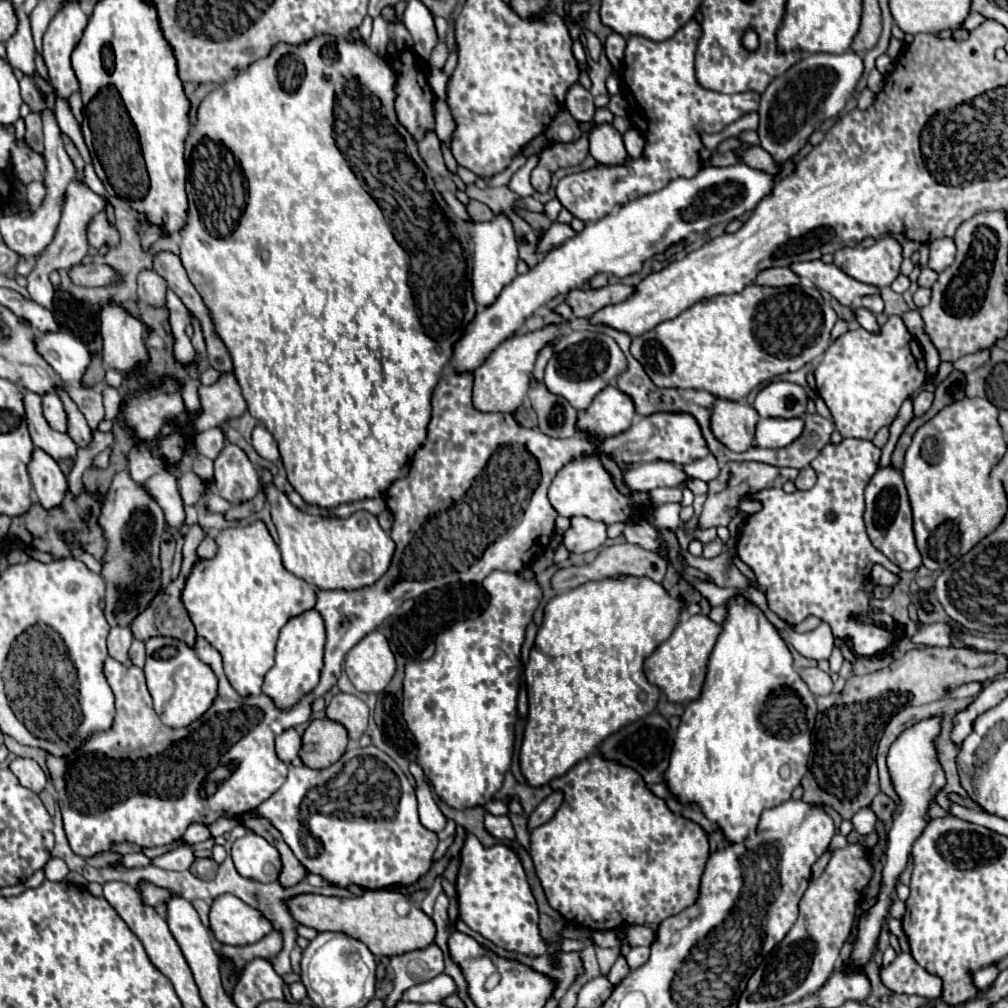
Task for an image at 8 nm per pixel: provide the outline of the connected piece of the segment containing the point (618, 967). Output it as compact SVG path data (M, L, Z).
M619 956L617 958L617 962L613 964L613 968L611 968L611 972L609 972L609 982L611 984L619 984L625 976L627 976L627 972L629 972L629 966L627 966L627 962L625 962L625 958L623 956Z

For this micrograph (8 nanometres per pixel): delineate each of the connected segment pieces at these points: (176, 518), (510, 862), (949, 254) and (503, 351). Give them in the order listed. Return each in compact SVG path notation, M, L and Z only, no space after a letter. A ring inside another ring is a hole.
M161 472L161 474L151 476L143 484L145 488L149 488L149 492L153 492L153 498L161 504L167 524L181 526L185 520L185 514L183 514L183 502L177 492L175 476L171 476L169 472Z
M467 832L461 850L461 866L457 874L459 918L495 946L525 954L531 958L547 954L547 946L539 934L539 910L525 878L525 870L517 854L505 844L483 848L479 840Z
M953 238L935 240L933 244L929 244L929 264L927 266L933 268L935 272L943 272L947 266L953 264L955 252L957 252L957 246Z
M549 324L549 326L543 326L541 330L529 332L523 336L521 334L511 336L497 350L493 350L493 354L485 360L485 364L473 372L473 406L475 406L475 410L479 410L479 412L515 412L523 404L523 398L527 394L529 378L531 378L539 350L547 342L555 342L557 336L559 336L557 326Z

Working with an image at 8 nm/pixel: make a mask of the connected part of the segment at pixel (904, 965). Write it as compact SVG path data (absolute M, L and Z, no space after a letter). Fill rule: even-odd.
M905 952L889 968L881 968L881 980L889 990L901 994L917 994L929 1000L937 1000L943 994L943 980L937 974L929 974Z

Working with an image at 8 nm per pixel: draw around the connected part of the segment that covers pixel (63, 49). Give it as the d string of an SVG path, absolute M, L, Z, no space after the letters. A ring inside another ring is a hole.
M65 2L65 6L55 14L55 18L51 20L45 36L43 36L43 60L47 64L47 70L49 70L49 76L51 76L51 84L53 88L57 90L59 96L63 98L69 98L75 90L79 90L79 84L77 84L77 78L75 78L75 72L71 68L71 52L73 48L77 46L77 42L81 40L81 34L87 26L87 16L81 12L79 4L75 2Z

